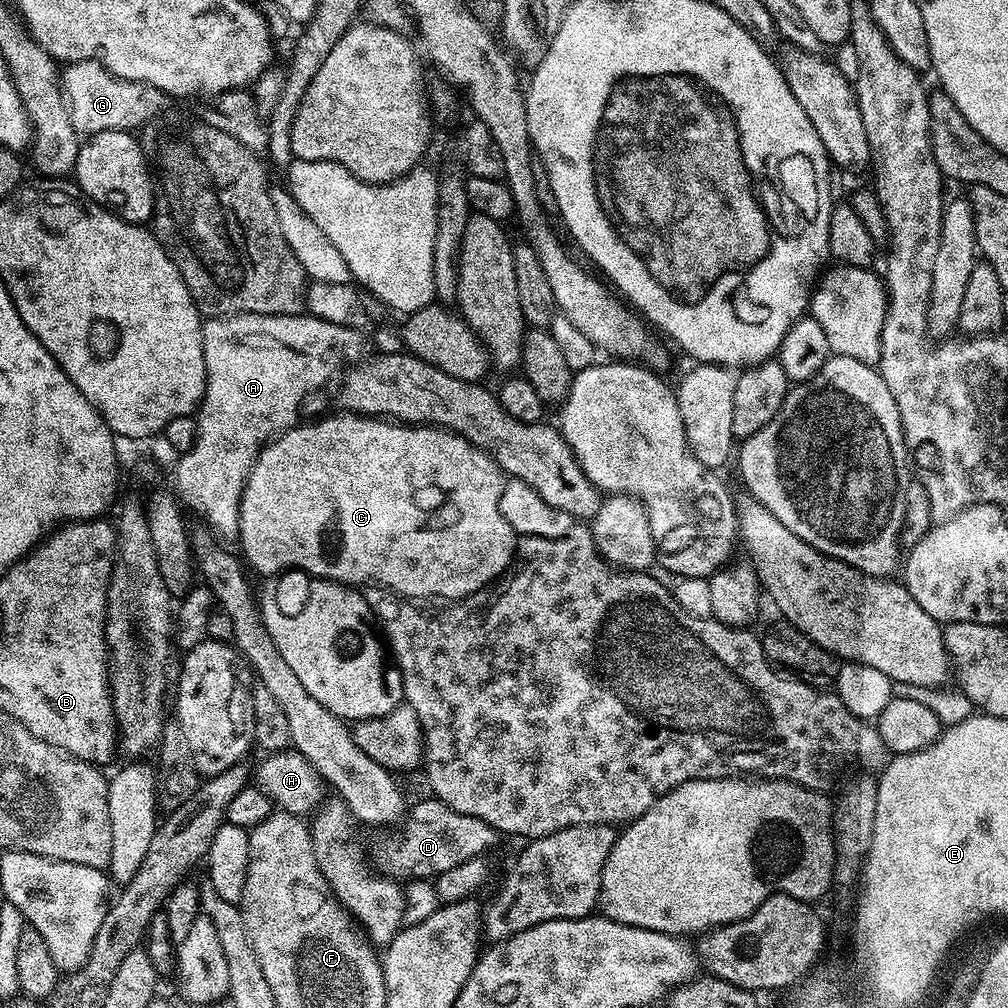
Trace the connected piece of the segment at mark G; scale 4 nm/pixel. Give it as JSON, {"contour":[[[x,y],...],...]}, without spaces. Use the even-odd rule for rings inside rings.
{"contour":[[[83,60],[78,64],[68,64],[65,69],[62,72],[62,91],[72,113],[74,130],[84,138],[110,130],[143,129],[144,125],[159,117],[157,115],[168,102],[167,95],[156,87],[120,79],[102,67],[99,60]]]}

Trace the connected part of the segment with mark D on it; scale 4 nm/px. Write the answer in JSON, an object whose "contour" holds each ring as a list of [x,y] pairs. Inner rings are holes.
{"contour":[[[427,799],[407,809],[404,836],[388,836],[377,846],[375,867],[383,875],[400,882],[413,878],[435,878],[468,859],[490,853],[495,846],[498,833],[495,828],[482,822],[482,818],[462,814],[441,800]]]}

